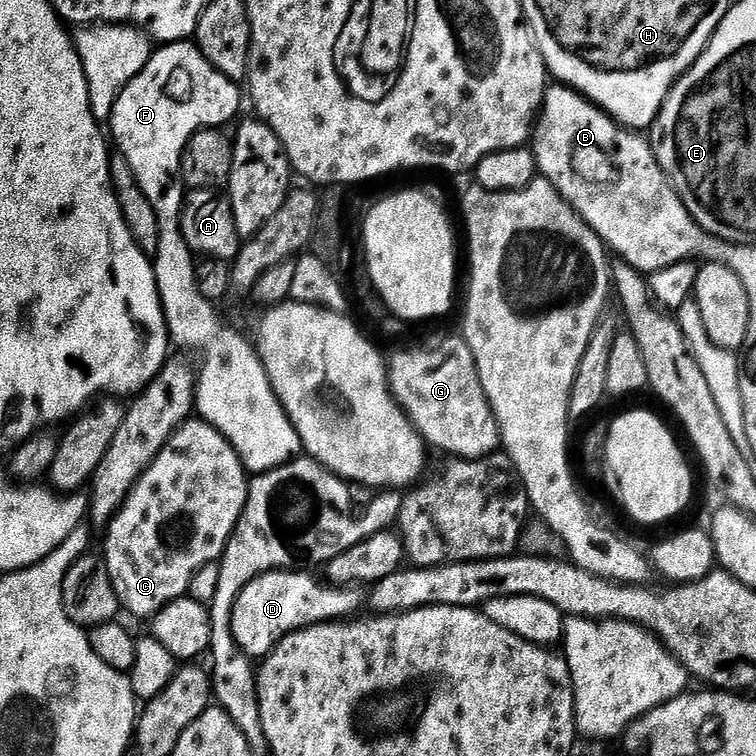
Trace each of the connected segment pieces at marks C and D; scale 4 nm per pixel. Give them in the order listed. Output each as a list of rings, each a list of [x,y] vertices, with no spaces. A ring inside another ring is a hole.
[[[189,418],[176,429],[106,526],[102,559],[125,613],[145,618],[155,616],[162,606],[187,593],[194,574],[202,566],[219,561],[246,504],[249,483],[249,473],[234,446],[214,426],[199,418]]]
[[[308,570],[263,572],[241,590],[232,607],[232,634],[248,656],[263,658],[282,637],[312,624],[340,622],[351,617],[360,604],[355,587],[321,583]]]

